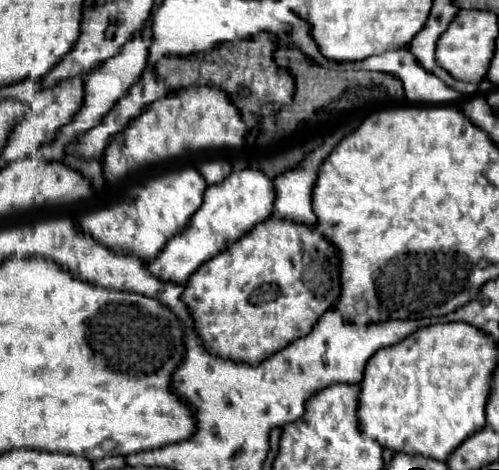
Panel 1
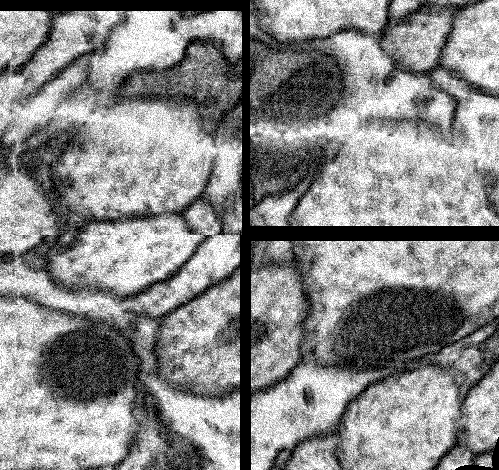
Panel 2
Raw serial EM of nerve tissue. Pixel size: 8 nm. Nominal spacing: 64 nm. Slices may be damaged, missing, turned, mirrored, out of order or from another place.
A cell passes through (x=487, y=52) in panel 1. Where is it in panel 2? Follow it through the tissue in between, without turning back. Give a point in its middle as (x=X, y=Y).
(x=415, y=43)

